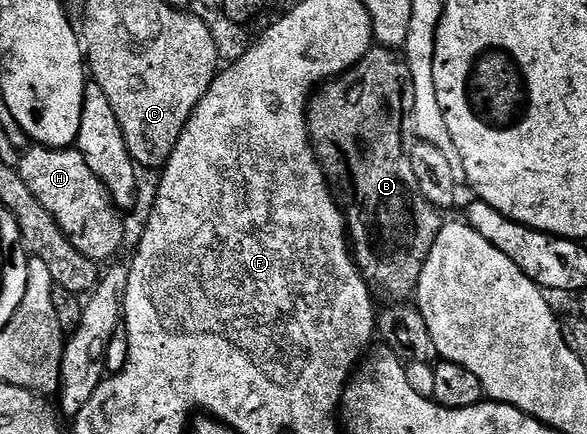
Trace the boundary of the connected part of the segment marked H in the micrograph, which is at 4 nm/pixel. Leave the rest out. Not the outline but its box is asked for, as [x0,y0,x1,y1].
[18,145,124,263]

